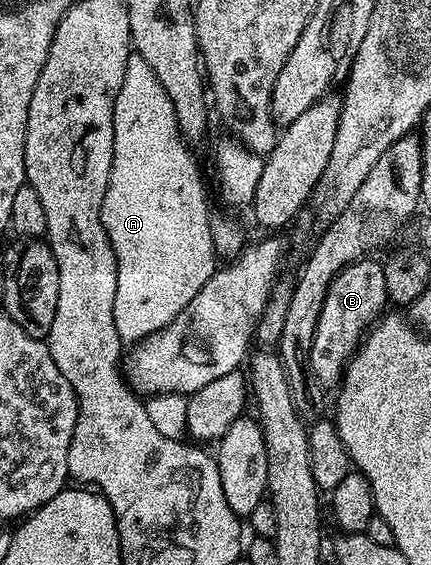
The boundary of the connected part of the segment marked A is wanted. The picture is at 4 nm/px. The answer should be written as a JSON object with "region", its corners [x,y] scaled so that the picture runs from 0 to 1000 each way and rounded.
{"region":[[[304,92],[288,119],[278,168],[269,168],[260,303],[237,361],[241,409],[260,430],[274,474],[265,538],[269,586],[292,607],[320,607],[399,572],[408,558],[418,558],[418,550],[427,550],[427,543],[455,529],[464,508],[483,501],[501,474],[497,425],[487,407],[492,375],[478,358],[469,306],[432,262],[436,257],[413,228],[399,175],[390,175],[381,154],[371,154],[362,126],[334,112],[325,96]]]}

